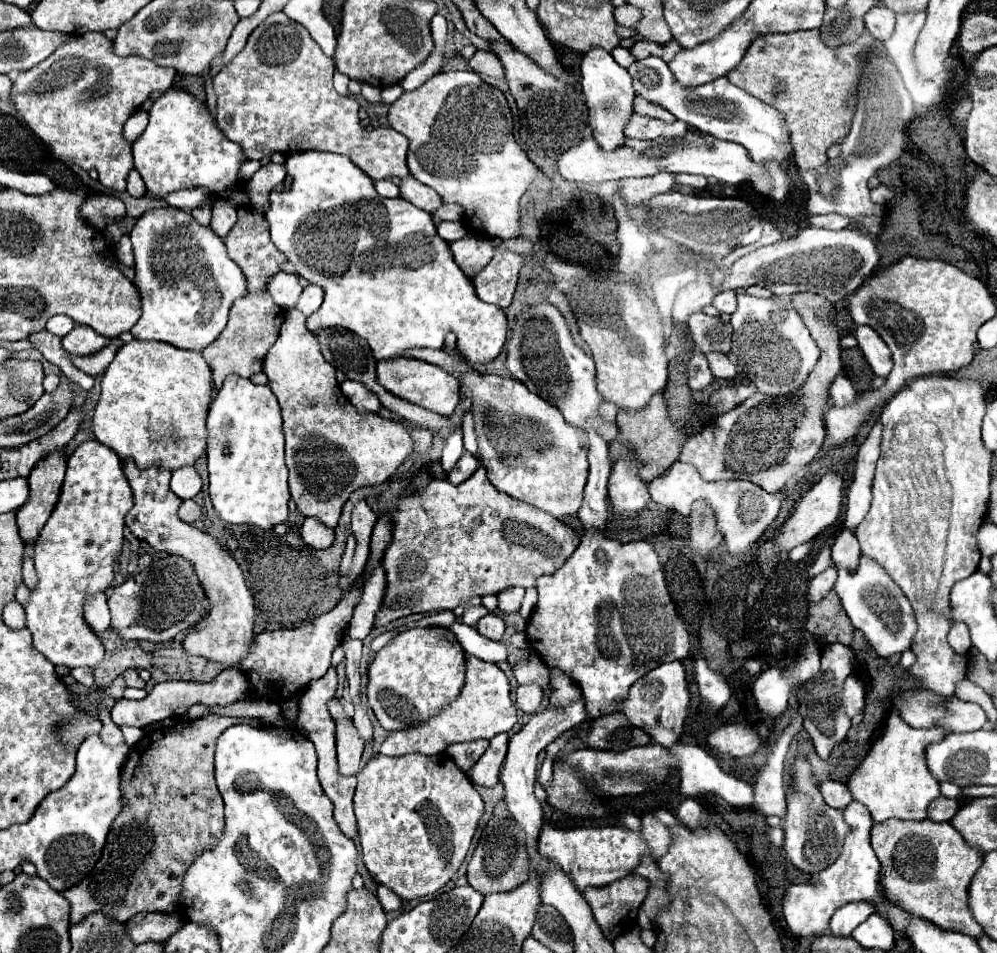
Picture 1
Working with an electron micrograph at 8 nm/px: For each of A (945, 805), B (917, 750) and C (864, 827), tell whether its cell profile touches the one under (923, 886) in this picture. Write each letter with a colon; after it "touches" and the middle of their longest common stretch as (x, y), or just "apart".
A: touches (937, 821)
B: touches (899, 819)
C: touches (880, 867)

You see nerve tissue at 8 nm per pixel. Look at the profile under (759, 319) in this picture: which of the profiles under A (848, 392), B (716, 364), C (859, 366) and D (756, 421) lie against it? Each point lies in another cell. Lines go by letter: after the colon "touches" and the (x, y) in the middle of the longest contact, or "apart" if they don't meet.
A: apart
B: touches (736, 362)
C: apart
D: touches (813, 339)

